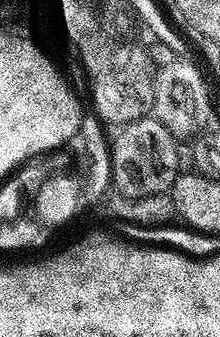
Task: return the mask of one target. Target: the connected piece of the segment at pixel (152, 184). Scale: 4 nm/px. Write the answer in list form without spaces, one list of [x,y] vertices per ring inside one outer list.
[[[153,117],[124,123],[118,128],[118,131],[119,136],[116,139],[114,136],[113,142],[110,144],[111,178],[114,190],[124,191],[131,199],[149,197],[153,193],[170,192],[172,185],[175,184],[175,179],[181,173],[179,151],[175,148],[177,137],[173,133],[169,133],[169,129],[165,129],[165,125],[161,125],[161,121],[157,121]]]

